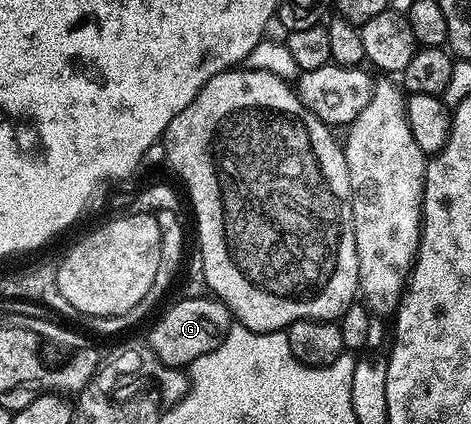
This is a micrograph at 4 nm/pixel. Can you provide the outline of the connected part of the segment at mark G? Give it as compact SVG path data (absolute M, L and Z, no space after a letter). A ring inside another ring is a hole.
M209 295L177 299L174 302L154 323L147 345L163 364L188 367L195 359L199 359L199 355L207 355L207 351L215 351L215 347L223 343L231 324L231 314L223 302Z

